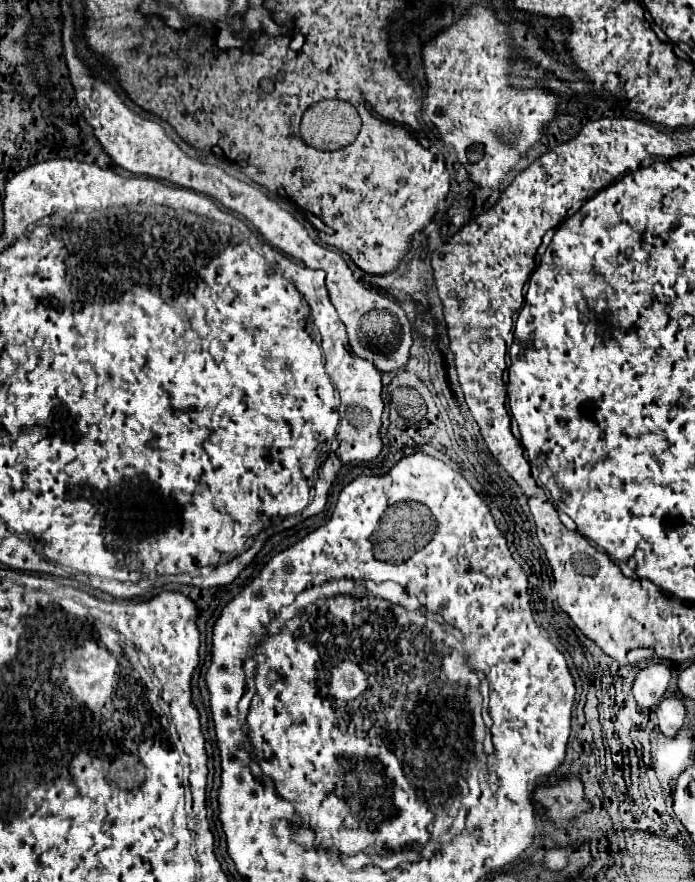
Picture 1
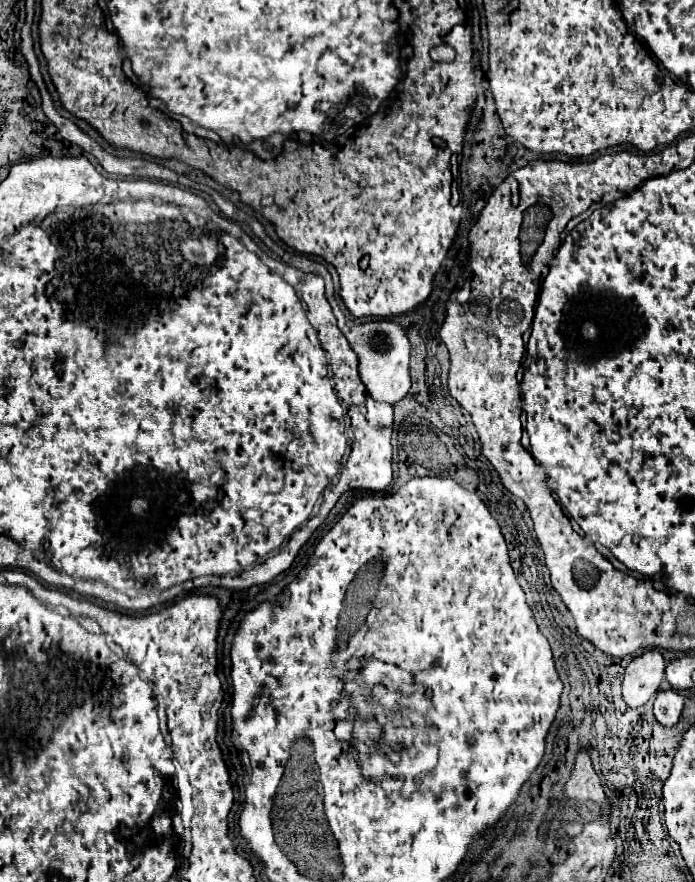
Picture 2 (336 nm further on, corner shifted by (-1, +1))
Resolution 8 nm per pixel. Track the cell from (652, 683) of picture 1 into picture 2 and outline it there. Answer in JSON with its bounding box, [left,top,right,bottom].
[622,649,666,707]

